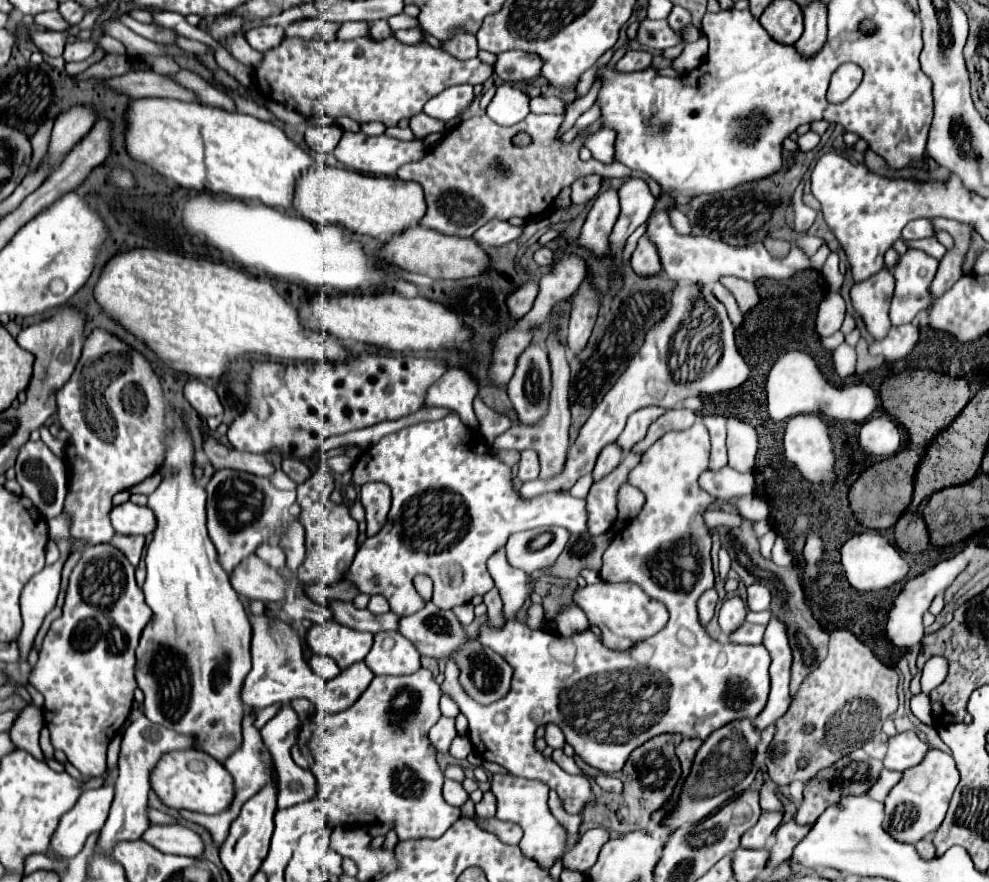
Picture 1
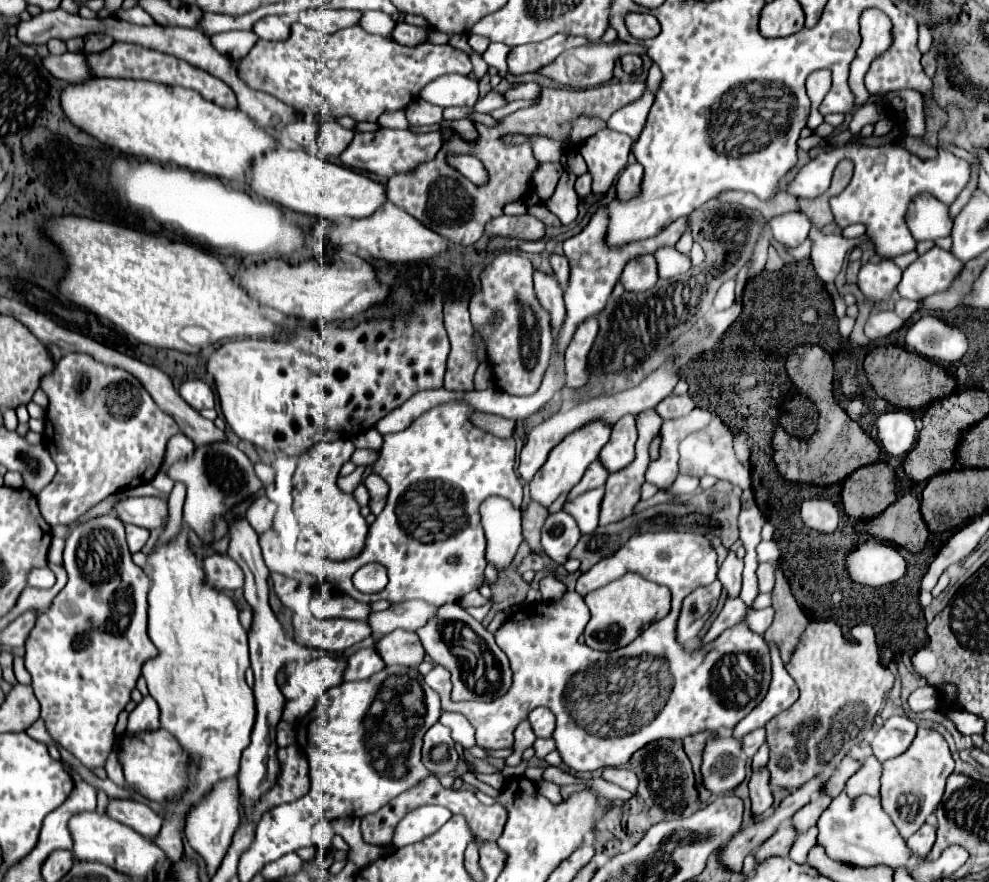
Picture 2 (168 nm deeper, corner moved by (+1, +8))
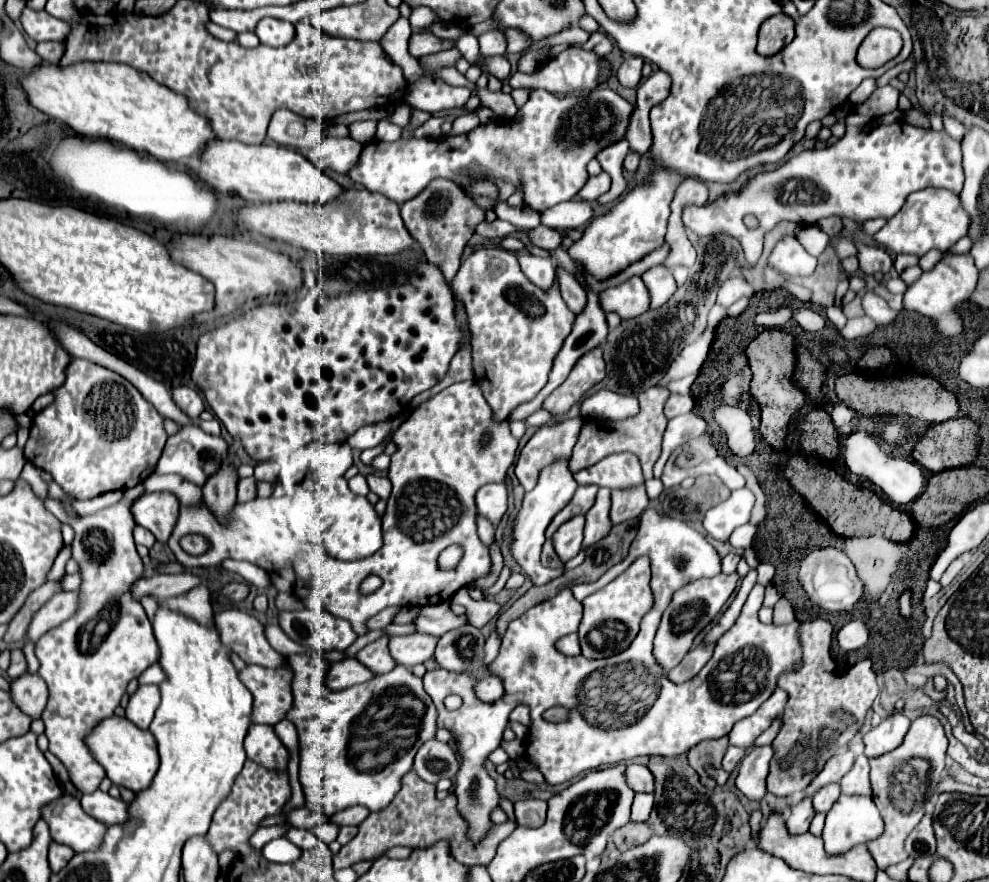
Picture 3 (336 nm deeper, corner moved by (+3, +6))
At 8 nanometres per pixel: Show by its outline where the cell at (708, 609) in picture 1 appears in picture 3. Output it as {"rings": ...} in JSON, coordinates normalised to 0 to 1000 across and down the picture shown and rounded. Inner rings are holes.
{"rings":[[[728,649],[720,655],[708,655],[704,660],[698,660],[692,667],[681,671],[679,683],[669,696],[669,705],[661,723],[661,746],[663,751],[667,751],[667,755],[671,755],[671,760],[679,760],[684,753],[688,753],[688,748],[698,737],[702,723],[706,721],[706,717],[710,717],[730,692],[730,687],[742,671],[746,658],[748,658],[746,649],[740,649],[740,651]]]}

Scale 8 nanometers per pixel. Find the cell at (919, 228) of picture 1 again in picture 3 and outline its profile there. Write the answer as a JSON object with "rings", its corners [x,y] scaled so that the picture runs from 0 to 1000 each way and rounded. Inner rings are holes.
{"rings":[[[934,213],[918,222],[912,238],[904,243],[890,263],[884,265],[884,272],[906,288],[924,288],[932,293],[942,281],[957,288],[961,279],[979,265],[981,254],[983,249],[979,247],[969,220],[954,213]]]}

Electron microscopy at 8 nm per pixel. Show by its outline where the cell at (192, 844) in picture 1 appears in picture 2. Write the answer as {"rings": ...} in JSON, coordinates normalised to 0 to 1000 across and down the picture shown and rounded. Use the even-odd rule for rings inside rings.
{"rings":[[[111,907],[109,925],[156,952],[164,939],[164,925],[138,907]]]}

